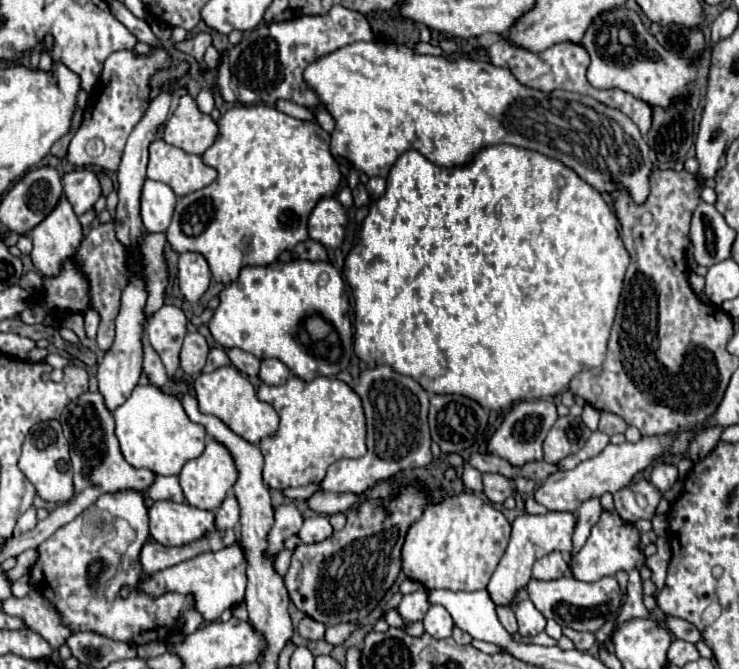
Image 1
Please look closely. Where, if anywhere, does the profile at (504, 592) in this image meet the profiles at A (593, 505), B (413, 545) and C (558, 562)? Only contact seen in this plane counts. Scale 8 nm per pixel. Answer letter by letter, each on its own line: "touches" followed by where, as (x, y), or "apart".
A: touches (573, 533)
B: touches (501, 556)
C: touches (544, 555)

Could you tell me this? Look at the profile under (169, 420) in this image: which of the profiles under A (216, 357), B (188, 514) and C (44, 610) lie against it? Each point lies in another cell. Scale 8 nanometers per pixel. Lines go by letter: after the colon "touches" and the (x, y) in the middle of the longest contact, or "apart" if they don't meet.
A: apart
B: apart
C: apart

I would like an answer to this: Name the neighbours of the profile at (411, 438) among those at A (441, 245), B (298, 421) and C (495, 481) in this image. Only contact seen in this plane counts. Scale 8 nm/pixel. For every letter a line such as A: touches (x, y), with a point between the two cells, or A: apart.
A: touches (402, 374)
B: touches (365, 438)
C: apart

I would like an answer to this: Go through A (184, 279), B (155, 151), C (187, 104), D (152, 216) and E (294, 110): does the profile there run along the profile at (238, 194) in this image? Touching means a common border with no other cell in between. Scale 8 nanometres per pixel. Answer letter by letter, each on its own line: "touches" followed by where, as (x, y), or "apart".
A: touches (203, 257)
B: touches (206, 185)
C: touches (214, 141)
D: touches (171, 216)
E: touches (293, 116)

